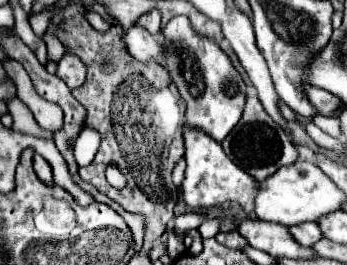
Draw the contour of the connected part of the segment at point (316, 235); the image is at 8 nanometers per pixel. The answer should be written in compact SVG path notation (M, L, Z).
M304 223L304 225L294 225L290 227L290 233L296 237L296 241L304 247L312 247L314 243L318 243L324 235L320 231L318 223Z

